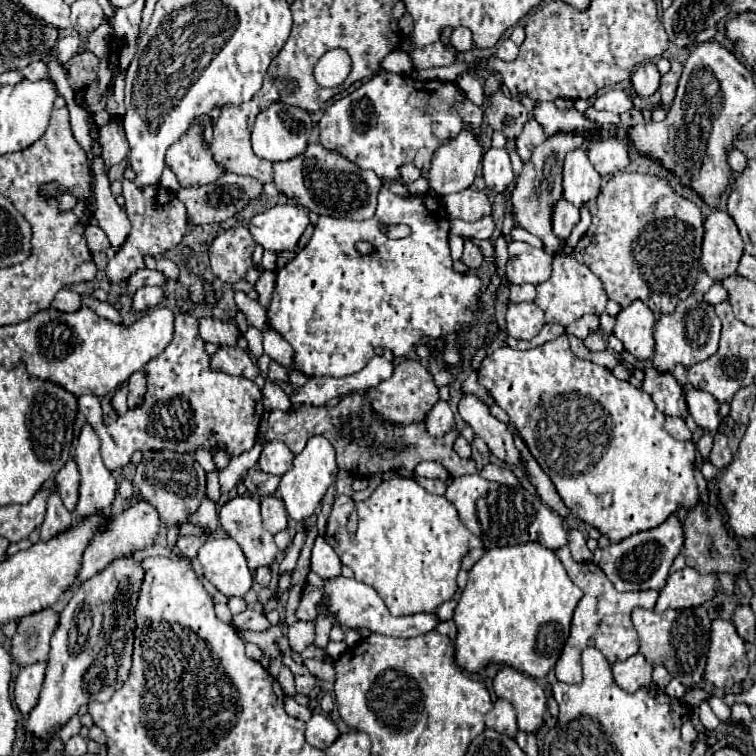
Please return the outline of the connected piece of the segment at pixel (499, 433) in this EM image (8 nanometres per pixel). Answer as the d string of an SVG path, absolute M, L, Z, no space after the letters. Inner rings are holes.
M463 394L459 402L459 414L475 430L475 434L487 442L493 456L515 466L521 464L519 462L521 456L513 444L511 432L507 430L505 424L501 424L495 416L491 416L489 406L479 396Z

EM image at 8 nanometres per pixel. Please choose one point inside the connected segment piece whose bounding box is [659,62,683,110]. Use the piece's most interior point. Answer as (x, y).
(669, 81)

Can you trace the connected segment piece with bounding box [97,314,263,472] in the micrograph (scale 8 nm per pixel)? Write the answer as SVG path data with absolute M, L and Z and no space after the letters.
M193 314L175 316L175 334L171 344L159 356L155 356L145 368L147 394L143 404L133 410L127 410L113 424L109 426L103 424L101 430L97 432L101 438L103 464L111 472L127 466L135 450L145 452L155 448L167 448L175 452L195 452L197 448L205 448L211 452L211 448L217 448L217 444L227 444L227 452L231 452L231 456L239 456L253 448L259 422L263 418L263 394L257 388L257 384L253 380L247 380L245 376L211 372L209 354L203 348L203 340L199 340L197 328L199 328L199 320Z

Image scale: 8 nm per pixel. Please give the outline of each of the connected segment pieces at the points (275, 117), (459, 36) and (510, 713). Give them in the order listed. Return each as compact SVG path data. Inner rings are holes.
M273 102L267 110L257 114L253 132L251 132L251 142L253 142L253 152L269 162L279 162L279 160L291 160L299 154L305 152L307 148L307 140L311 134L311 116L307 110L297 108L297 106L289 106L289 104L281 104L281 102Z
M465 26L455 28L453 36L451 36L451 44L455 44L455 48L459 48L459 52L471 50L471 30Z
M497 700L493 704L493 708L485 716L485 726L487 728L495 728L497 732L515 738L515 734L517 734L515 708L507 700Z

